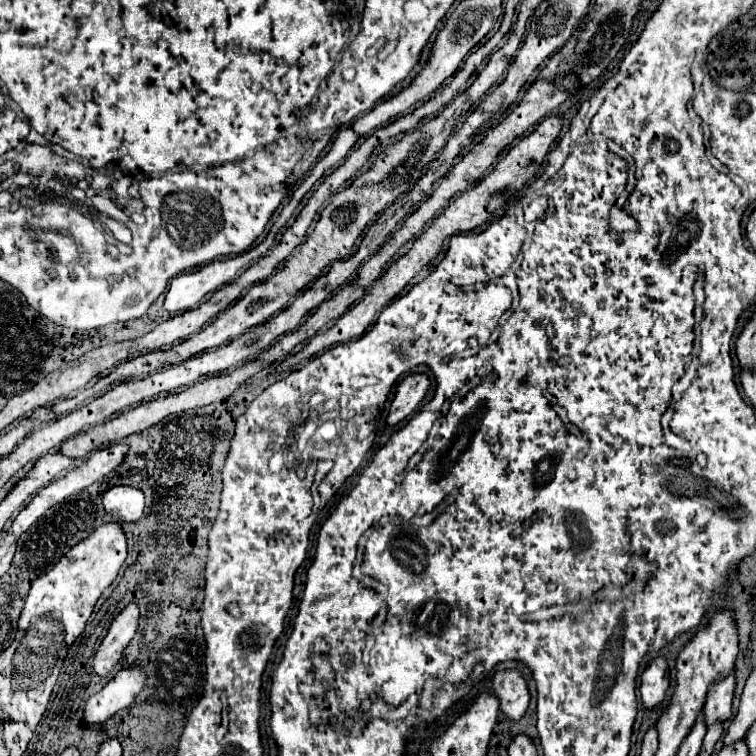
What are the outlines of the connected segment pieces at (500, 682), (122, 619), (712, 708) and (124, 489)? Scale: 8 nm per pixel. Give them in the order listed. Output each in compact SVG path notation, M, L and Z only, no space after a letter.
M504 669L498 671L492 679L492 691L500 699L500 711L508 717L518 721L528 709L528 685L526 679L518 669Z
M130 603L112 621L108 635L104 637L104 641L98 647L96 657L94 657L94 671L100 677L106 677L114 669L114 665L120 663L124 647L130 643L130 639L134 637L136 629L138 629L138 615L140 615L138 605Z
M730 671L728 677L722 681L714 683L708 691L706 697L706 723L716 723L716 721L726 721L730 719L730 709L732 709L732 697L734 697L734 687L736 687L736 677L734 671Z
M116 485L102 497L104 509L120 521L138 521L144 513L144 493L130 485Z

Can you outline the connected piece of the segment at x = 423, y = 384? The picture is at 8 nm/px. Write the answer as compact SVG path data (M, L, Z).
M412 373L406 375L400 385L396 387L394 399L390 403L390 411L388 411L388 425L396 425L402 419L410 417L416 407L420 405L420 401L424 399L426 391L430 387L430 379L426 373Z

